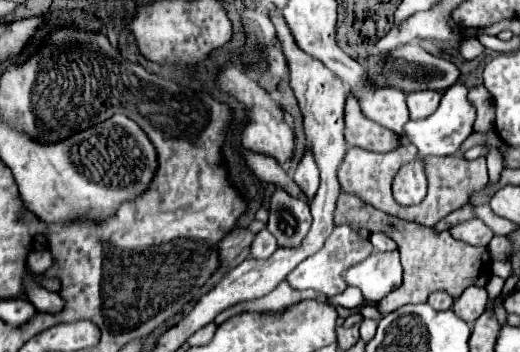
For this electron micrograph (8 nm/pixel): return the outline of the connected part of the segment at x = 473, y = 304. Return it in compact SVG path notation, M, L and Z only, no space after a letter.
M470 286L464 290L464 294L460 298L454 300L454 314L462 320L466 320L468 324L472 324L478 316L484 314L484 308L486 308L486 302L488 302L488 294L484 288L478 288L478 286Z

